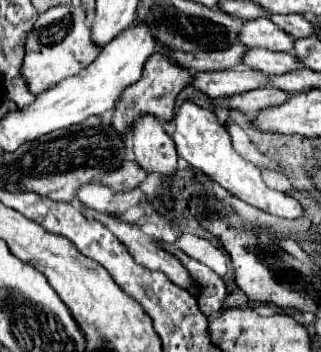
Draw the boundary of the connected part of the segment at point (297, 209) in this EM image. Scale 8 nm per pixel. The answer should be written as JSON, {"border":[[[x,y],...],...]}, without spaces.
{"border":[[[186,101],[182,107],[176,109],[174,115],[174,123],[176,123],[176,131],[172,135],[178,155],[184,157],[194,169],[202,171],[204,175],[208,175],[210,179],[214,179],[218,185],[222,185],[228,193],[236,195],[238,199],[270,213],[276,217],[302,217],[302,207],[296,199],[292,199],[290,195],[284,195],[280,191],[268,189],[260,177],[260,171],[256,165],[244,161],[232,147],[230,135],[226,131],[226,127],[222,127],[218,123],[218,117],[214,111],[210,109],[202,109],[190,101]]]}

